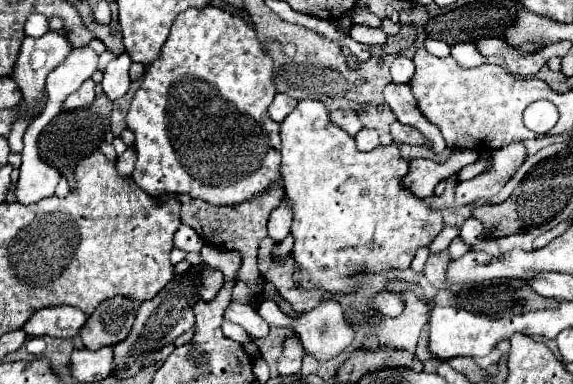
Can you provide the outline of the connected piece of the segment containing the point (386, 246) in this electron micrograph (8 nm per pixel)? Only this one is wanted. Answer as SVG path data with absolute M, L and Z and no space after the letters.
M302 99L298 101L296 109L284 119L282 123L282 129L280 129L280 137L282 137L282 177L284 177L284 191L286 191L286 197L292 201L294 205L294 221L292 221L292 229L290 233L294 235L294 259L296 259L296 271L294 271L294 279L296 283L302 287L302 289L310 289L310 287L322 287L326 291L336 291L336 293L342 293L342 291L350 291L354 287L354 279L350 279L352 275L360 273L360 271L368 271L368 273L374 273L374 271L382 271L382 269L390 269L390 267L396 267L396 269L406 269L410 267L412 259L414 259L414 253L418 247L426 247L432 243L432 239L442 231L442 213L440 211L434 211L430 209L428 205L422 203L422 199L414 197L410 191L406 191L400 181L402 177L406 175L406 169L408 169L408 161L400 157L398 153L398 145L392 143L392 145L386 145L386 147L376 147L368 153L362 153L356 149L354 145L354 139L350 135L346 135L346 131L338 129L330 119L328 119L328 111L326 107L322 105L322 101L316 101L316 99Z

